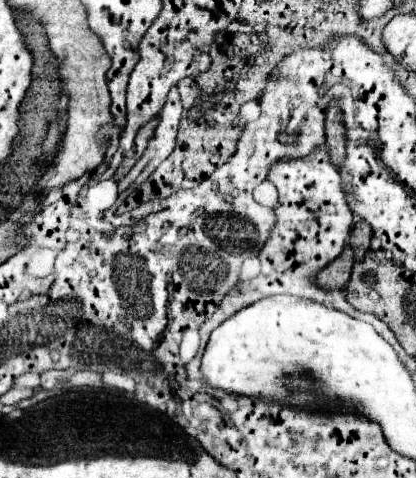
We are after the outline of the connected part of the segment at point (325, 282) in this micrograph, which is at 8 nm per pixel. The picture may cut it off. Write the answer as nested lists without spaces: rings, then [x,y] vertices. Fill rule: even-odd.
[[[347,244],[341,252],[341,256],[337,256],[333,262],[329,262],[325,266],[325,270],[321,270],[317,274],[317,286],[323,290],[333,290],[333,288],[345,288],[345,284],[349,282],[351,276],[351,268],[353,268],[353,250]]]

